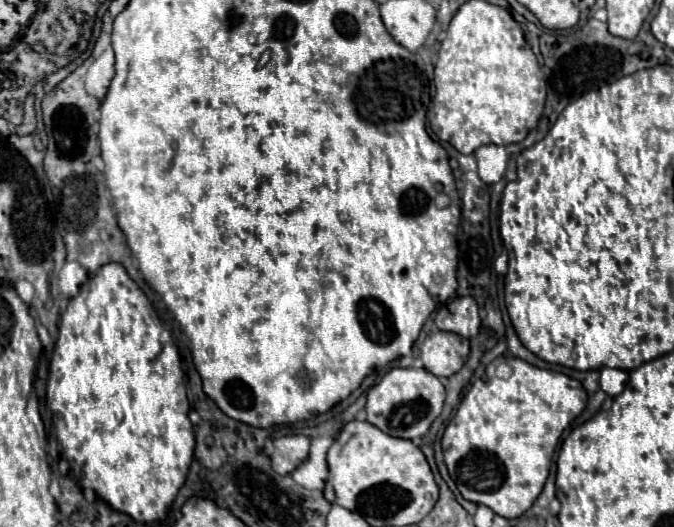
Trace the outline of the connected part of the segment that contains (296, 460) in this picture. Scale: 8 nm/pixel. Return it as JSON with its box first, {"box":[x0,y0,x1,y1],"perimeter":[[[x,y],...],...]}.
{"box":[271,435,311,475],"perimeter":[[[287,435],[273,441],[275,449],[271,455],[271,465],[281,475],[293,473],[309,455],[311,439],[305,435]]]}

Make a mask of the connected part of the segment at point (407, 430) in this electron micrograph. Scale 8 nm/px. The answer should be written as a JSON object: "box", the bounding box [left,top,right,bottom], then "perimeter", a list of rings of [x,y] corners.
{"box":[367,369,445,441],"perimeter":[[[391,369],[367,393],[367,421],[391,437],[419,441],[439,417],[445,401],[445,387],[425,369]]]}

